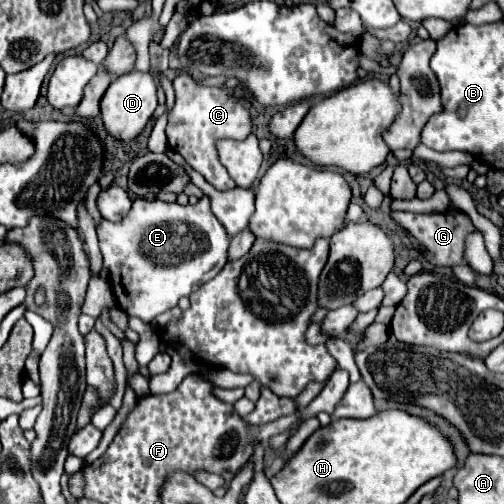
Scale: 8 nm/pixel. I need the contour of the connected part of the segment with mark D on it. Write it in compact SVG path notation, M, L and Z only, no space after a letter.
M130 72L130 74L124 74L124 76L112 80L112 84L108 86L106 94L100 100L100 114L102 114L104 128L112 138L116 138L120 142L132 142L146 128L156 106L158 106L156 84L154 84L152 76L146 72Z

